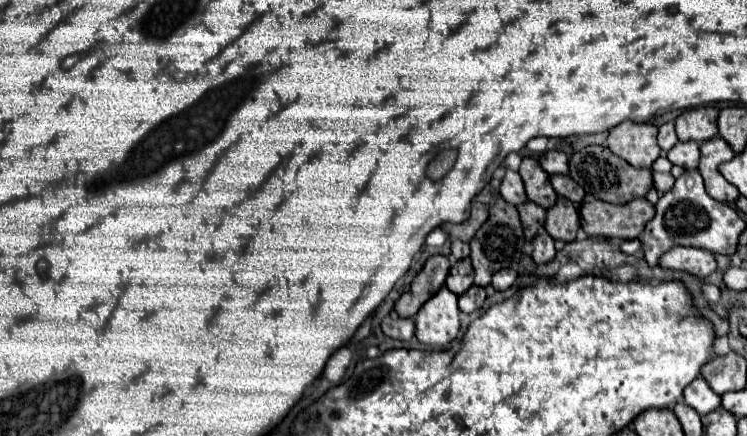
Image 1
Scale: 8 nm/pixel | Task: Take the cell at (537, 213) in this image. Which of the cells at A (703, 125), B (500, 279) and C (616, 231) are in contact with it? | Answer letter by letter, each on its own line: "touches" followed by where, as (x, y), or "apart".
A: apart
B: apart
C: apart

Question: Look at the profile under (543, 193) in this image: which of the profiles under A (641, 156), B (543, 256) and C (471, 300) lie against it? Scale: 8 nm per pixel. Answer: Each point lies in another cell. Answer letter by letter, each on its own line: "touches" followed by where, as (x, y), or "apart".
A: apart
B: apart
C: apart

